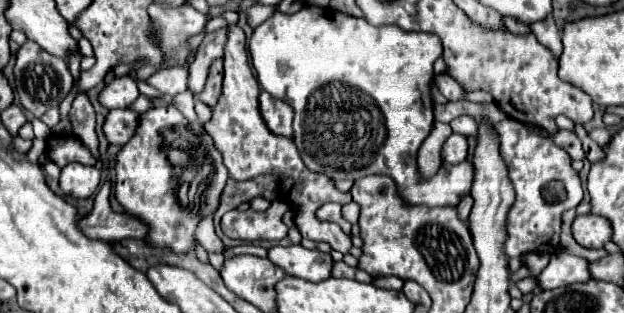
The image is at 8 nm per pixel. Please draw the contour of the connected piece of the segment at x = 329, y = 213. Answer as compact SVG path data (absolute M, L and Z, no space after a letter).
M324 204L322 208L318 208L316 216L318 216L318 220L330 220L330 222L340 224L340 228L342 228L346 234L350 234L350 222L344 220L344 216L342 216L342 206L340 206L340 204Z

